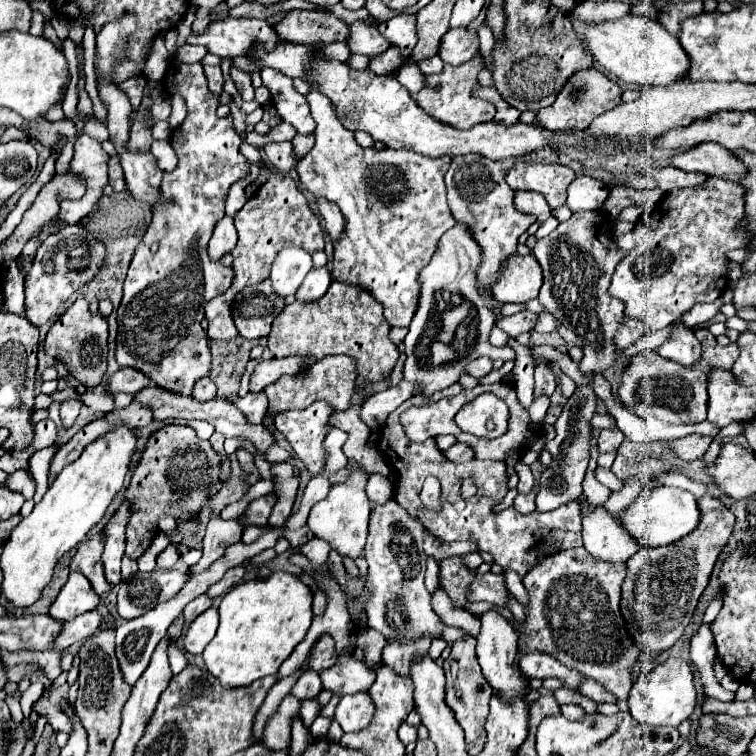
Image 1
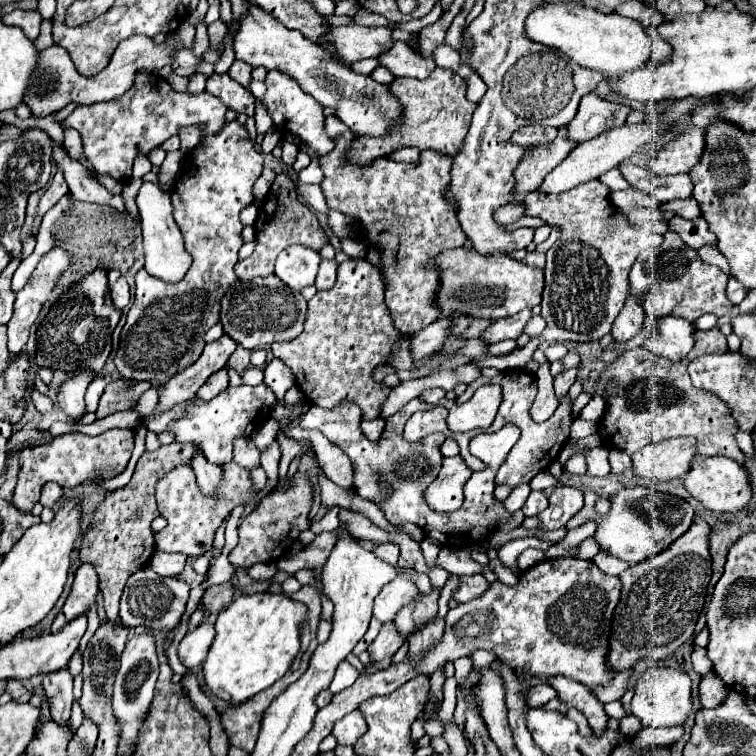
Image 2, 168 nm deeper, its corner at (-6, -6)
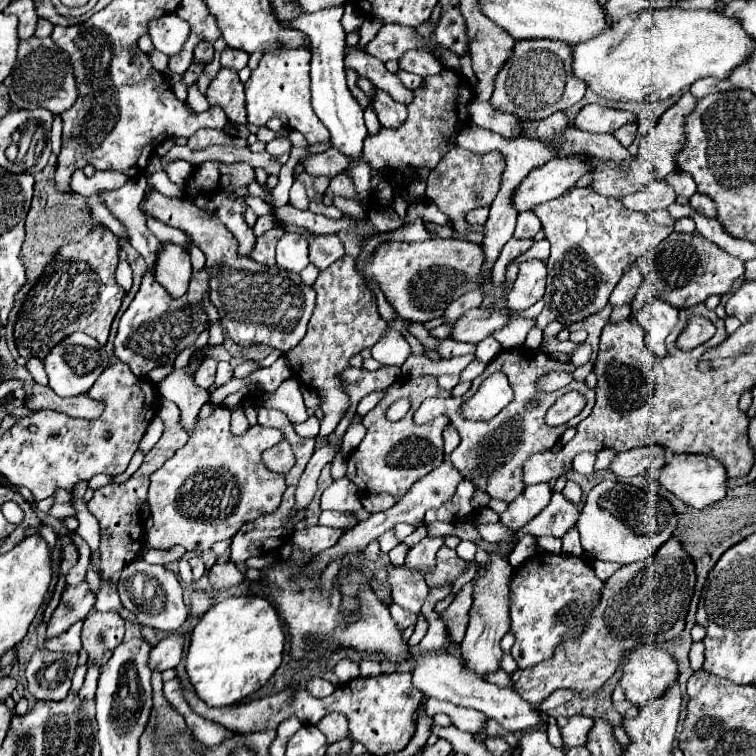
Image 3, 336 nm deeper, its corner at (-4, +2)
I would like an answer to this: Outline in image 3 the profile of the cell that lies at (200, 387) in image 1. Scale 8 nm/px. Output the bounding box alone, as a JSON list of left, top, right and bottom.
[194,356,216,388]

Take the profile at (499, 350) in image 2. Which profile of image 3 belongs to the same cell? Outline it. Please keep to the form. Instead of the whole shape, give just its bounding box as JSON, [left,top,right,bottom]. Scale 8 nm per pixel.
[436,338,476,358]

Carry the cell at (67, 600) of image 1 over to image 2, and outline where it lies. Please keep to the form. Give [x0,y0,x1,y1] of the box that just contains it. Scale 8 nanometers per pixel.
[52,564,98,632]

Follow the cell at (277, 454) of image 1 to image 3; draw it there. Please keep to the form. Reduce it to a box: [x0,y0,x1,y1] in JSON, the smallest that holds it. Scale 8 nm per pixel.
[146,406,286,552]

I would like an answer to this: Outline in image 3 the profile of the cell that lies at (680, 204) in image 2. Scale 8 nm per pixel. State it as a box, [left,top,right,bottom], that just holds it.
[690,194,716,218]

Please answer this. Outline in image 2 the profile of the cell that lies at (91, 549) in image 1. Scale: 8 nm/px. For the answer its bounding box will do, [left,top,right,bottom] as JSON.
[80,444,196,624]

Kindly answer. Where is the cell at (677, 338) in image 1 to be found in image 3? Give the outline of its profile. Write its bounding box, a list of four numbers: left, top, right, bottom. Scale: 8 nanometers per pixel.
[634,300,678,358]

